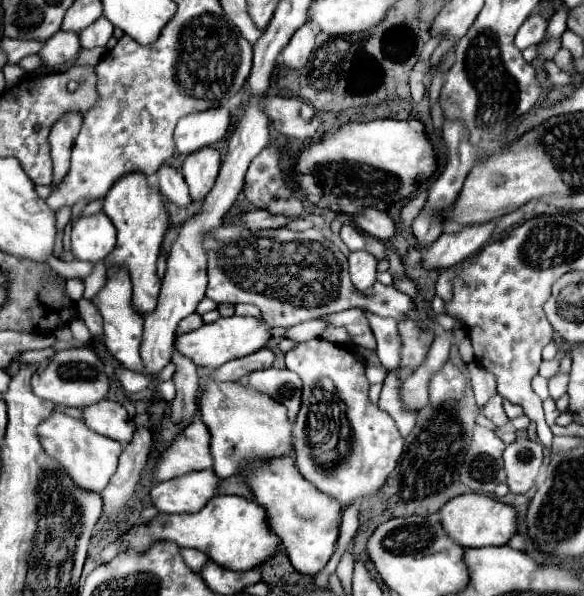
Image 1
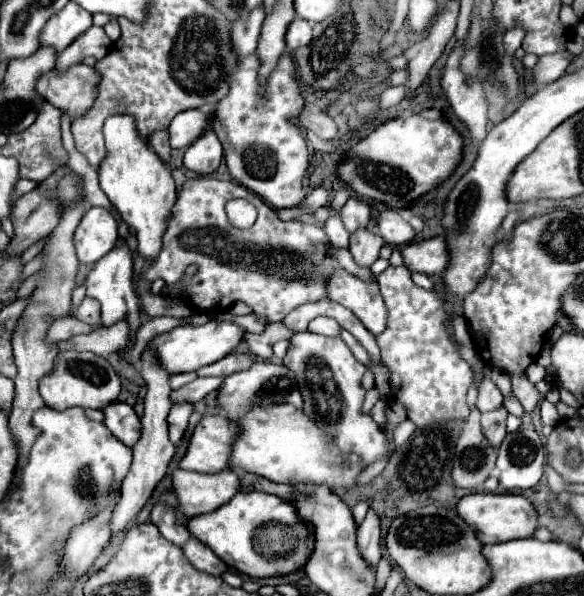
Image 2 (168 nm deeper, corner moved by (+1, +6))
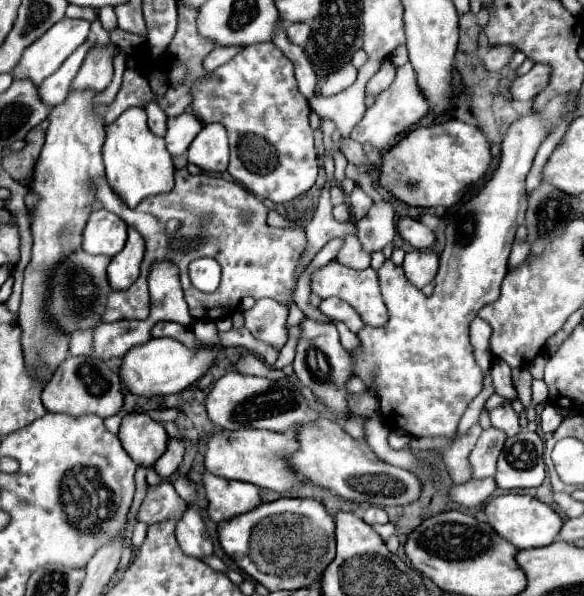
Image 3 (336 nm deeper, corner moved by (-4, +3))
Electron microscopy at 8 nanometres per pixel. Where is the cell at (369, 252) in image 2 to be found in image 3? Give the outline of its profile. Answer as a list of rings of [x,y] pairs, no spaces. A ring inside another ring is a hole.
[[[389,201],[373,203],[369,213],[357,223],[357,237],[365,253],[383,251],[395,237],[395,217]]]

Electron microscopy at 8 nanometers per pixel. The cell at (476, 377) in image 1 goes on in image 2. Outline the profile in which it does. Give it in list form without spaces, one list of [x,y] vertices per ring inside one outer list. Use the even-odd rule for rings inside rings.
[[[484,378],[482,386],[480,386],[478,400],[476,400],[476,408],[480,412],[490,412],[500,406],[502,406],[502,392],[496,388],[496,384],[490,378]]]

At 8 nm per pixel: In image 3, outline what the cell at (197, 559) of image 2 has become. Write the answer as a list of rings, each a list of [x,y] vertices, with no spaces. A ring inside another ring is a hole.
[[[189,507],[183,515],[183,519],[177,523],[175,529],[179,547],[183,549],[183,553],[187,553],[189,557],[195,559],[205,559],[213,555],[213,541],[207,535],[205,523],[201,521],[201,515],[197,509]]]

